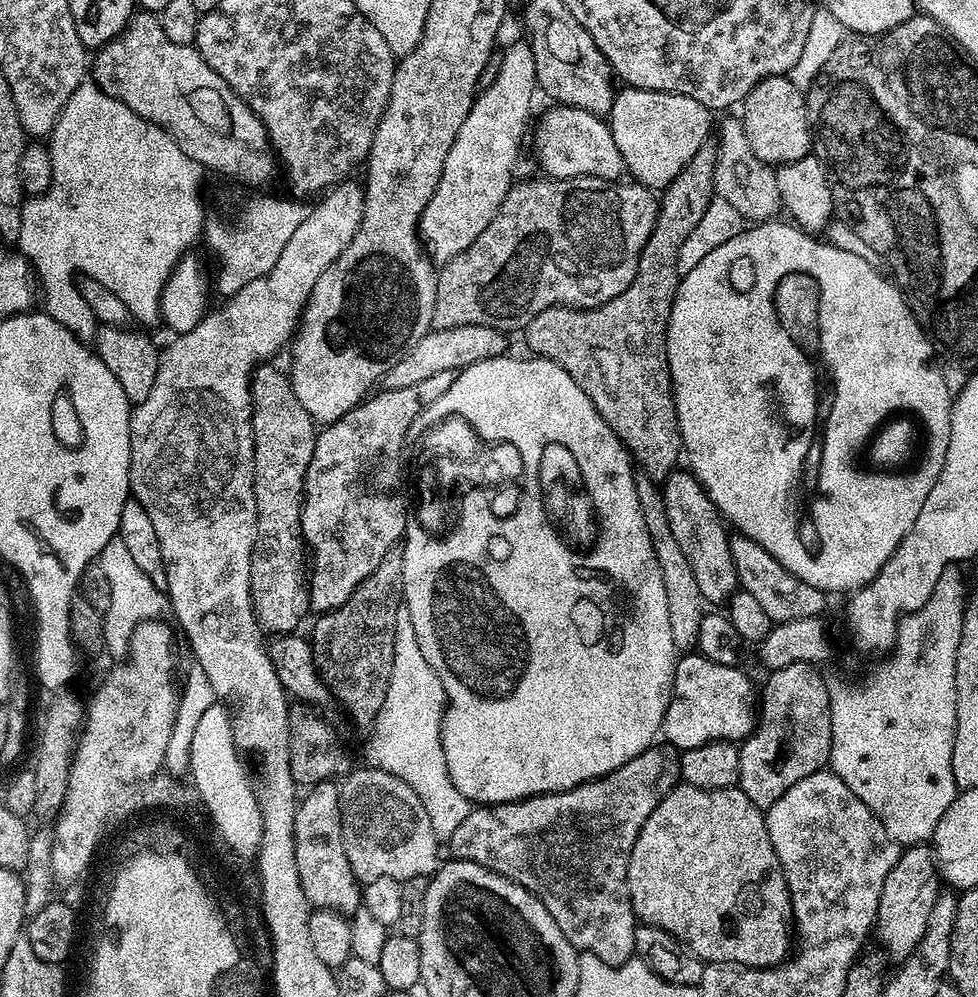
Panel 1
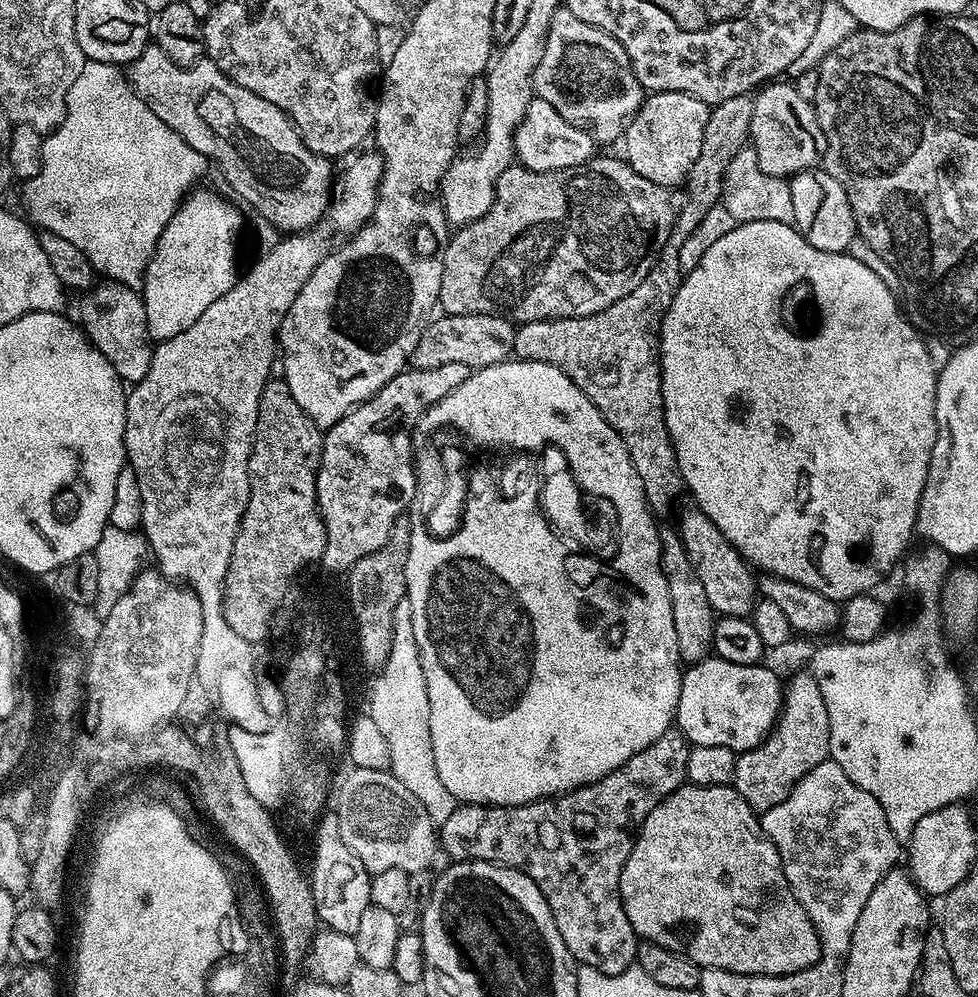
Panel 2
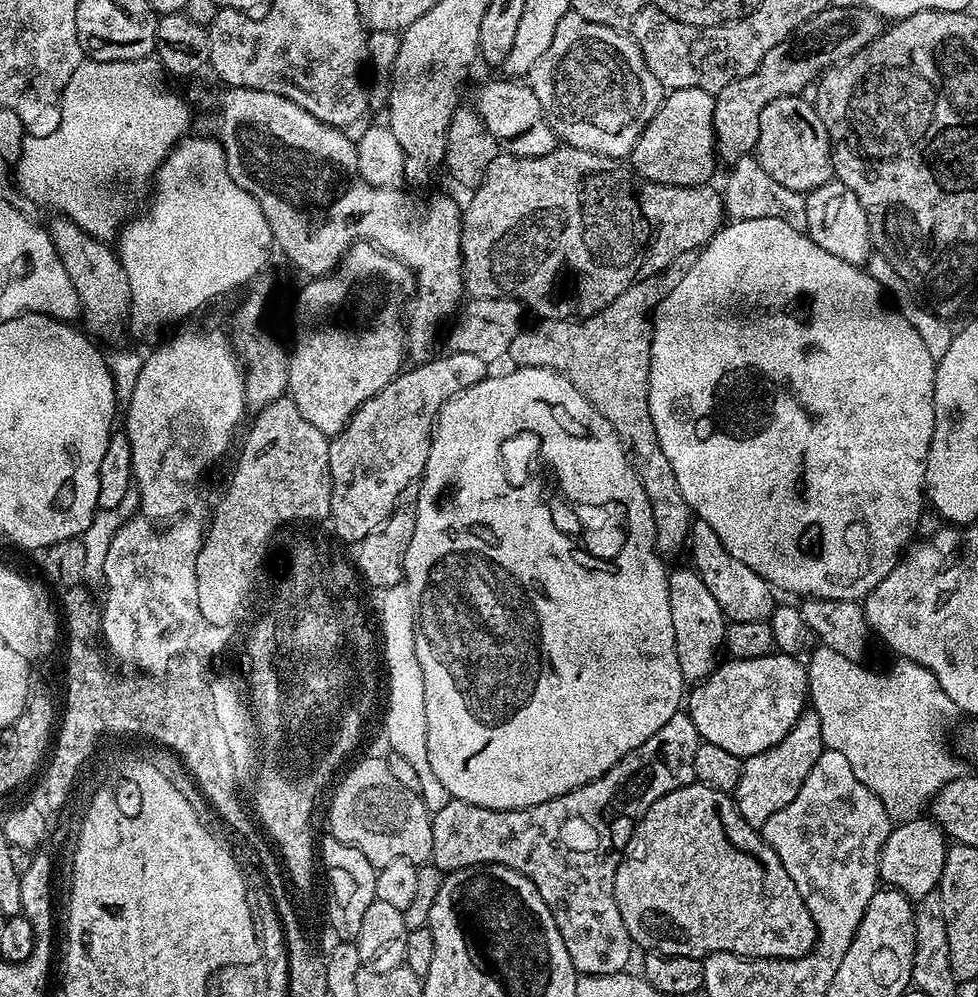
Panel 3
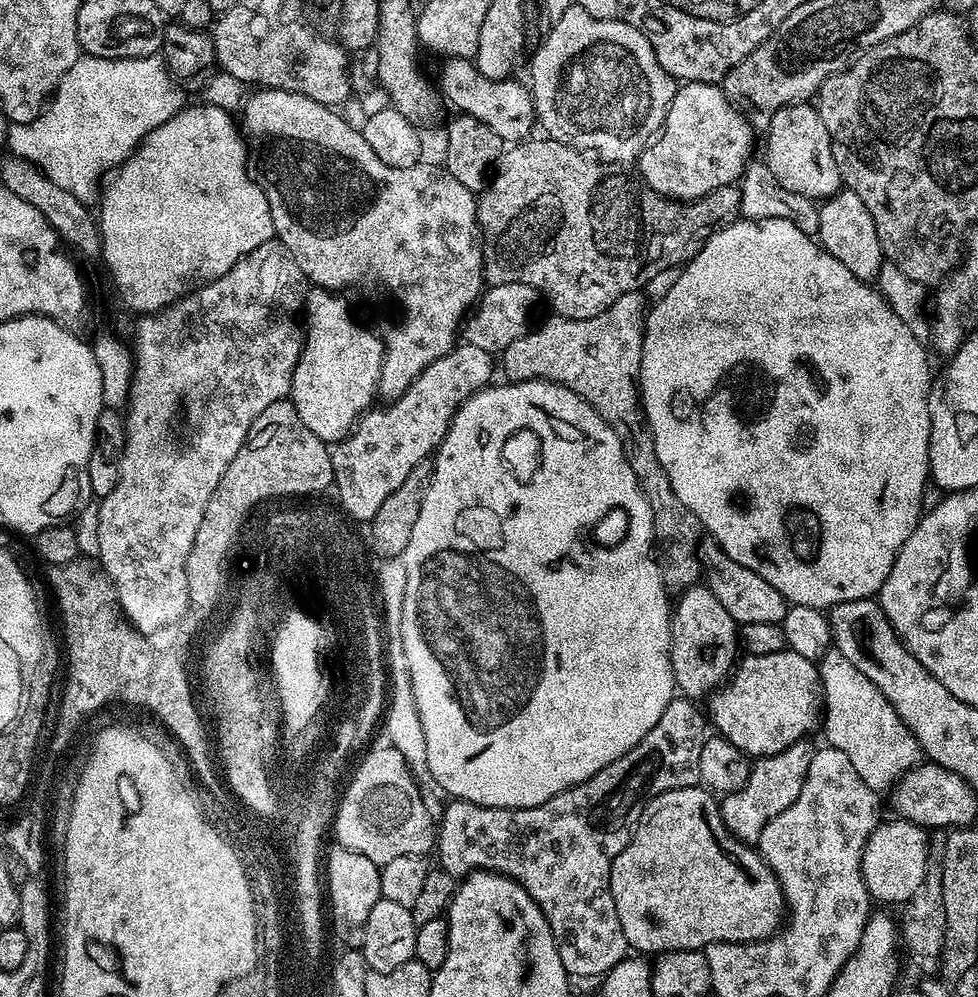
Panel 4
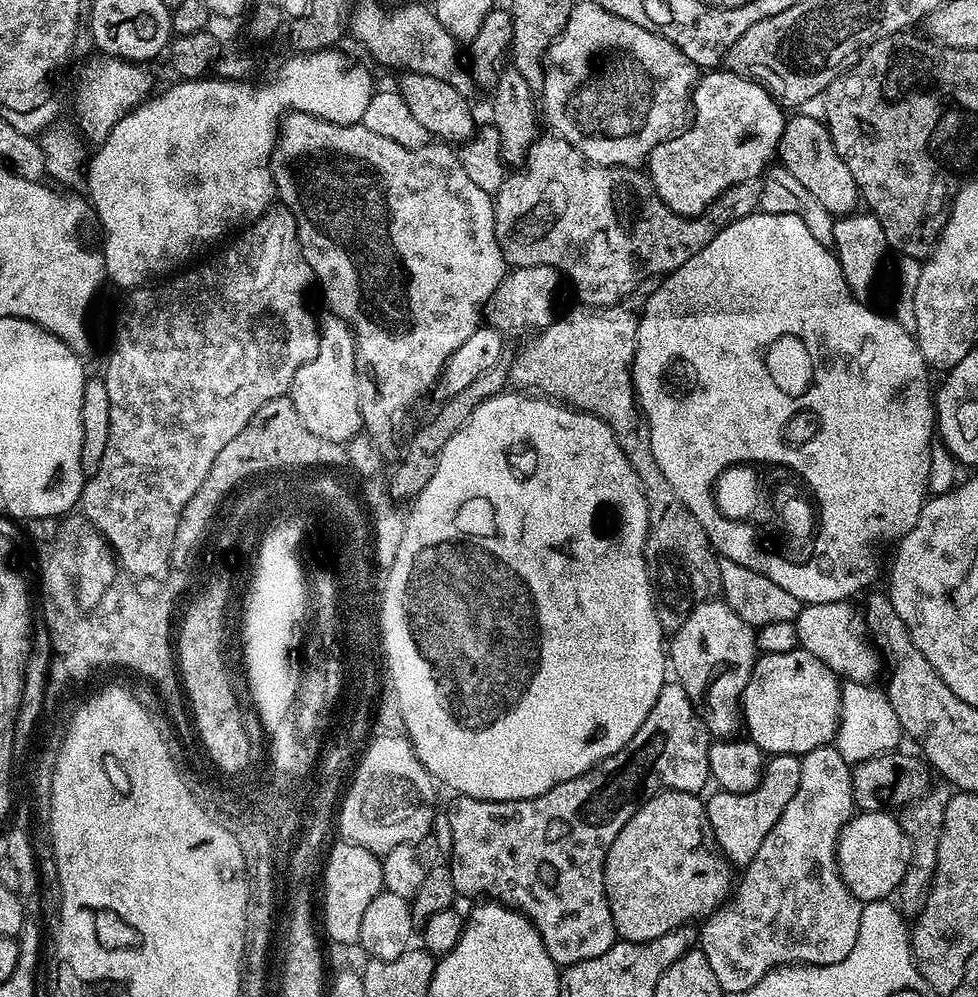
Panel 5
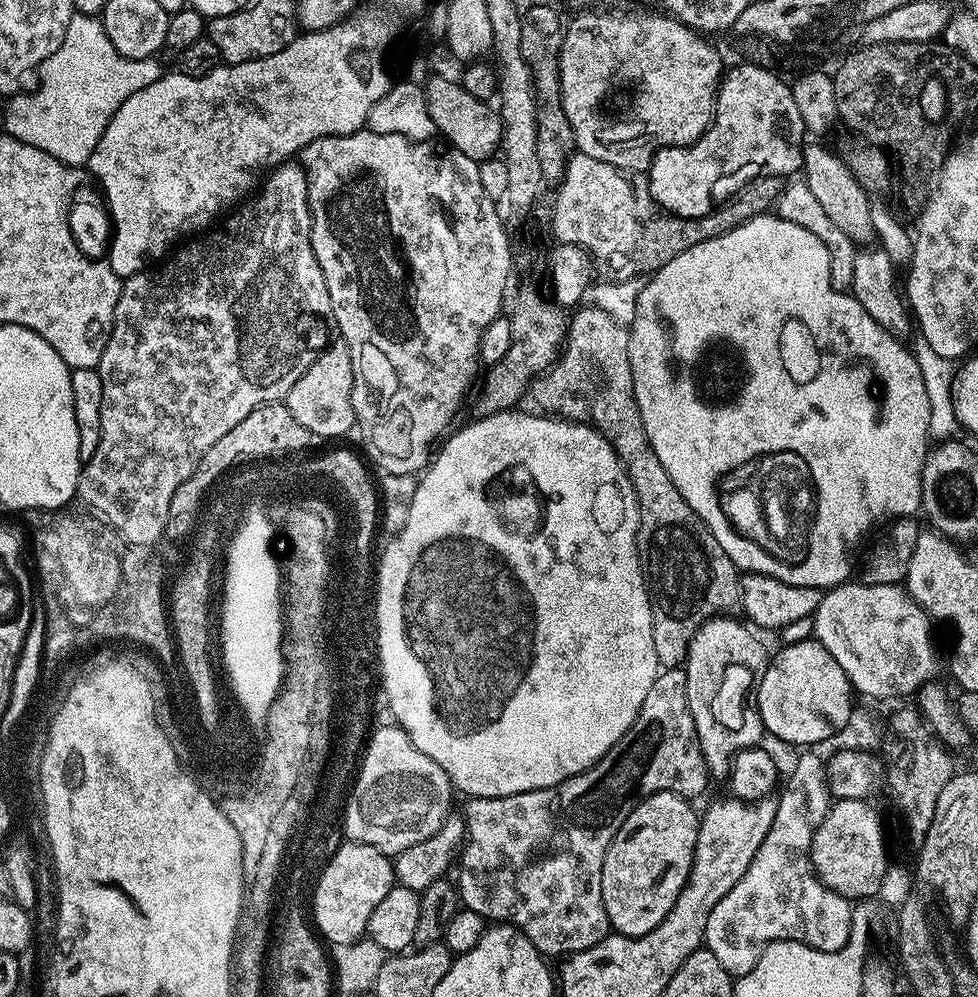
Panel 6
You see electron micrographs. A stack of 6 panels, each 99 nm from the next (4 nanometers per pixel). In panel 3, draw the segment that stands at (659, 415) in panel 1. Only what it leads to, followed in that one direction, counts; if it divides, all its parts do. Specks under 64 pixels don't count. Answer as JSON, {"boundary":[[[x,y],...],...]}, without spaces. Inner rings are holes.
{"boundary":[[[863,6],[850,8],[827,7],[816,16],[811,16],[801,24],[788,39],[782,41],[746,78],[738,78],[730,82],[730,86],[722,86],[722,90],[714,96],[714,118],[712,132],[716,135],[715,155],[725,160],[728,166],[736,164],[744,156],[755,153],[762,110],[770,102],[783,96],[798,96],[808,83],[819,77],[821,72],[849,60],[858,50],[862,50],[882,31],[882,18],[877,12]],[[655,279],[638,280],[630,285],[614,302],[610,302],[592,316],[573,320],[546,320],[533,328],[525,327],[510,342],[507,359],[513,360],[516,368],[549,368],[559,376],[565,376],[577,390],[583,394],[610,422],[610,426],[618,434],[628,453],[628,460],[637,478],[646,490],[646,498],[650,502],[650,510],[654,514],[654,530],[656,531],[656,551],[661,557],[676,556],[685,551],[688,533],[692,530],[694,513],[691,506],[682,498],[682,490],[678,490],[678,482],[674,478],[674,470],[670,470],[670,461],[662,454],[662,446],[658,442],[658,434],[654,430],[654,418],[650,418],[650,402],[648,401],[648,379],[650,378],[650,346],[652,345],[652,317],[656,307],[660,305],[662,291]]]}

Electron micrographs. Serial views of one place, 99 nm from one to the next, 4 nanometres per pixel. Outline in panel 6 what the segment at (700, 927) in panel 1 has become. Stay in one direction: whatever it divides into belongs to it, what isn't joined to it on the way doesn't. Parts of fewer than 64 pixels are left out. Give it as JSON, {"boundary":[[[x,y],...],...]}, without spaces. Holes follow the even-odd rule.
{"boundary":[[[659,792],[648,796],[632,811],[630,818],[622,822],[622,830],[610,842],[606,858],[602,862],[602,902],[606,906],[608,923],[613,933],[622,936],[645,936],[664,921],[666,914],[688,885],[688,875],[696,857],[696,843],[700,829],[700,816],[689,801],[674,792]]]}

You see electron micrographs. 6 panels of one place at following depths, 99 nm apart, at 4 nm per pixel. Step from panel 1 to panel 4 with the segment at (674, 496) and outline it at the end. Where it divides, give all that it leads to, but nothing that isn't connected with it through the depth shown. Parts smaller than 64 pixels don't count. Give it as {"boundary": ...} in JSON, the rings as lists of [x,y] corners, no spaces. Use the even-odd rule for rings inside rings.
{"boundary":[[[710,535],[701,539],[696,553],[700,559],[703,583],[714,594],[714,598],[722,602],[726,614],[730,614],[730,618],[736,621],[737,625],[750,622],[774,622],[783,625],[790,605],[782,593],[774,590],[774,586],[770,586],[770,582],[762,578],[762,574],[746,570],[742,562],[734,562],[734,558],[730,558],[730,554],[726,554],[726,550],[722,550],[722,546],[718,546],[716,539]]]}

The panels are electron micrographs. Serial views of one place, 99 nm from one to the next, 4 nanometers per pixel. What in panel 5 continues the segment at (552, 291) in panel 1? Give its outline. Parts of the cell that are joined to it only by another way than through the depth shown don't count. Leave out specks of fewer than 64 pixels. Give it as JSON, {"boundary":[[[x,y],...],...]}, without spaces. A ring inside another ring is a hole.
{"boundary":[[[544,138],[537,139],[536,143],[533,144],[532,149],[528,152],[528,158],[526,161],[526,167],[523,170],[516,170],[513,172],[516,172],[513,174],[505,175],[504,178],[504,184],[501,186],[499,192],[495,193],[494,196],[494,203],[496,206],[496,213],[494,214],[494,230],[496,231],[496,241],[498,242],[498,246],[502,250],[502,254],[504,255],[504,263],[505,265],[511,266],[512,268],[526,268],[526,267],[532,267],[532,266],[538,266],[539,264],[542,265],[542,267],[550,267],[555,268],[557,272],[560,273],[561,277],[566,278],[567,283],[568,280],[570,283],[572,283],[572,288],[574,291],[576,291],[576,296],[581,305],[590,307],[590,308],[603,308],[605,306],[616,306],[621,303],[621,301],[624,299],[624,296],[630,294],[632,290],[640,282],[642,282],[643,279],[655,277],[660,278],[663,277],[665,274],[672,272],[675,268],[678,266],[682,266],[686,262],[690,262],[690,258],[694,258],[694,254],[698,254],[698,250],[702,250],[707,244],[717,236],[717,234],[720,233],[726,226],[730,226],[734,222],[738,222],[742,218],[746,218],[747,216],[752,215],[753,212],[757,211],[760,207],[760,186],[761,181],[759,179],[755,180],[743,180],[742,182],[738,182],[734,186],[730,186],[726,189],[726,191],[721,194],[718,199],[713,200],[711,204],[708,205],[707,208],[704,209],[703,212],[700,213],[698,216],[679,216],[677,212],[674,210],[670,210],[670,206],[666,206],[666,202],[662,202],[662,198],[658,193],[656,193],[656,187],[652,185],[651,179],[643,171],[637,170],[636,168],[617,168],[615,166],[605,166],[603,164],[593,164],[587,160],[584,159],[583,156],[580,155],[579,152],[576,151],[576,149],[572,148],[565,142],[565,140],[559,139],[559,138],[551,138],[552,140],[544,140]]]}

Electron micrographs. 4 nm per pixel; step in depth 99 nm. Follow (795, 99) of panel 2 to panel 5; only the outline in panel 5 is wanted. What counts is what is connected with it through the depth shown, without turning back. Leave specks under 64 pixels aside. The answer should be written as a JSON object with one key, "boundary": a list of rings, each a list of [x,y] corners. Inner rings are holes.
{"boundary":[[[792,114],[784,121],[784,129],[782,130],[782,138],[780,139],[780,147],[778,149],[779,163],[790,174],[794,174],[794,178],[801,186],[806,186],[806,190],[810,190],[810,194],[814,194],[814,198],[818,198],[818,202],[822,202],[824,209],[834,218],[847,216],[857,211],[858,205],[861,203],[860,191],[854,182],[854,174],[850,174],[850,170],[846,166],[846,162],[834,150],[834,142],[828,133],[828,126],[823,119],[812,116],[796,116],[800,114]]]}

